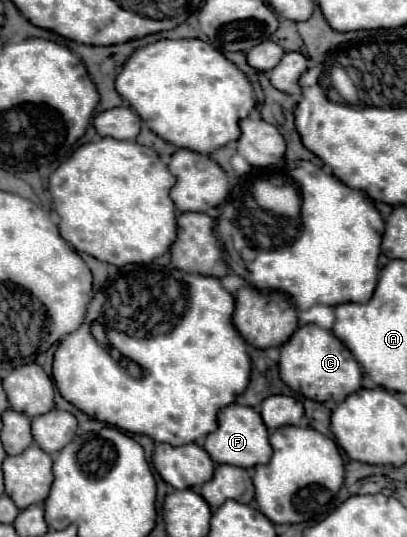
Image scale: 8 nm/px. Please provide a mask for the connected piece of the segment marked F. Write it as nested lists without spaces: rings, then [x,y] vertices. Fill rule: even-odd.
[[[229,405],[219,411],[219,429],[207,435],[205,451],[211,455],[215,463],[229,463],[235,467],[255,467],[259,463],[269,463],[271,447],[269,433],[265,423],[261,423],[261,415],[253,407],[245,405]]]

